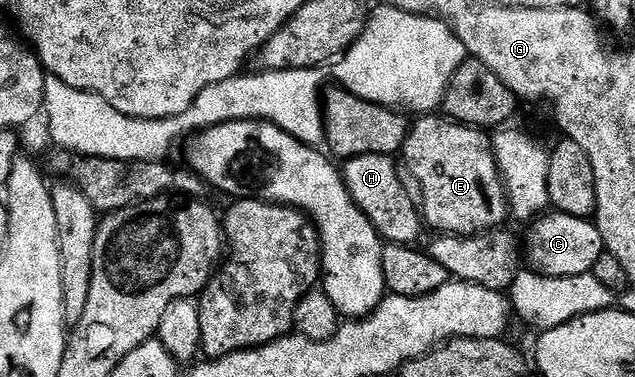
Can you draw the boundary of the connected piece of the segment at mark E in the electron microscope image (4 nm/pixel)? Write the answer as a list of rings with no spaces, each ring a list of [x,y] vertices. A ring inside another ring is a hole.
[[[421,116],[409,127],[409,135],[405,137],[405,145],[399,151],[403,170],[413,177],[412,185],[417,185],[419,195],[419,214],[424,225],[433,232],[454,234],[460,238],[474,238],[477,234],[484,234],[486,230],[496,230],[504,227],[505,217],[510,217],[509,198],[505,194],[505,182],[497,167],[493,155],[493,139],[484,129],[476,126],[463,126],[460,122],[448,117]]]

